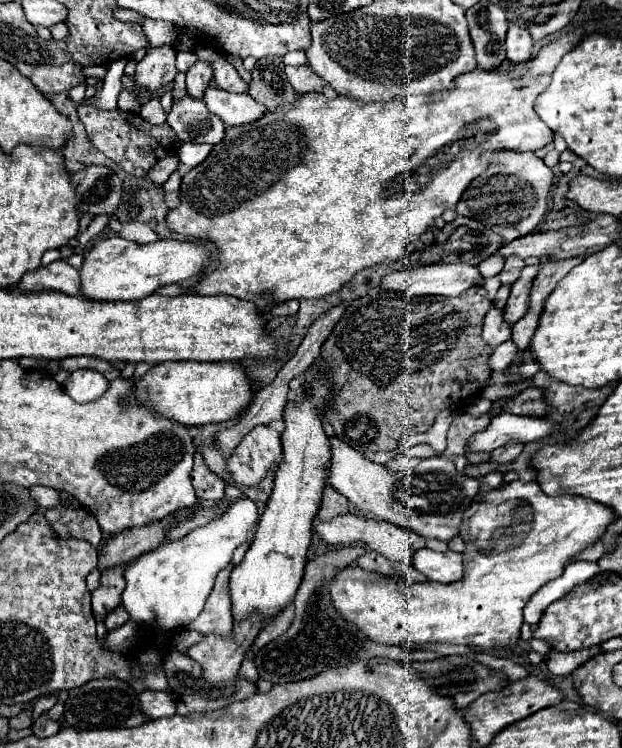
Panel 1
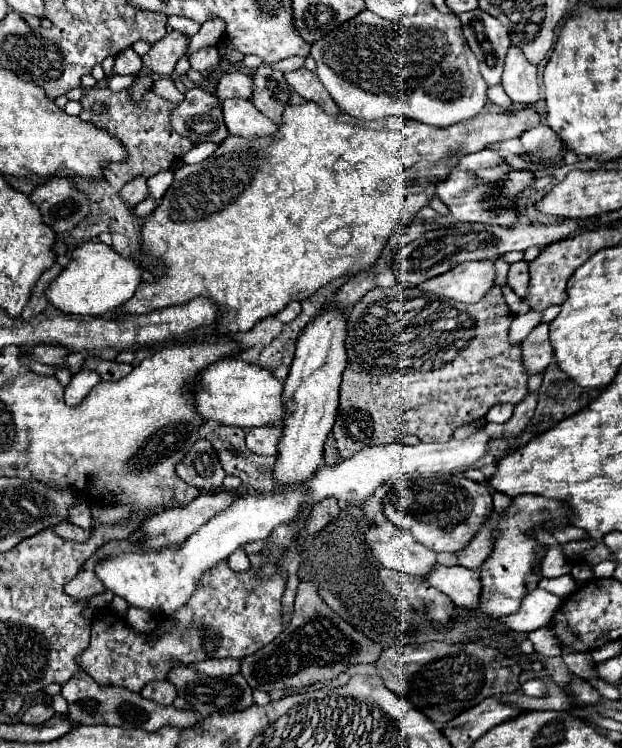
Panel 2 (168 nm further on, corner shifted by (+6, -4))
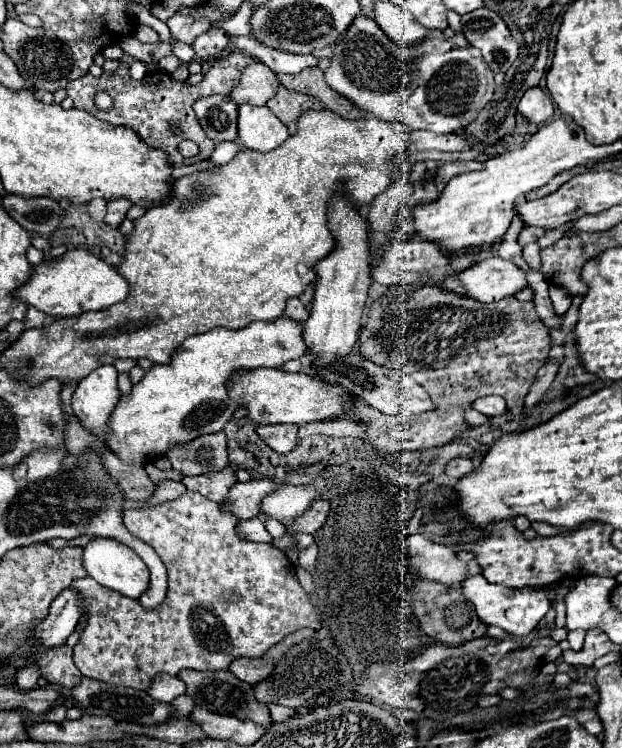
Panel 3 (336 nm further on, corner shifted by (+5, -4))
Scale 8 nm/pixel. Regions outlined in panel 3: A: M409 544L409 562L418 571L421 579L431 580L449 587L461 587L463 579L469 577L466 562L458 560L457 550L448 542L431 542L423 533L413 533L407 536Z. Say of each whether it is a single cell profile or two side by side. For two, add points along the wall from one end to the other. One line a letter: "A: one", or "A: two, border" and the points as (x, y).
A: one

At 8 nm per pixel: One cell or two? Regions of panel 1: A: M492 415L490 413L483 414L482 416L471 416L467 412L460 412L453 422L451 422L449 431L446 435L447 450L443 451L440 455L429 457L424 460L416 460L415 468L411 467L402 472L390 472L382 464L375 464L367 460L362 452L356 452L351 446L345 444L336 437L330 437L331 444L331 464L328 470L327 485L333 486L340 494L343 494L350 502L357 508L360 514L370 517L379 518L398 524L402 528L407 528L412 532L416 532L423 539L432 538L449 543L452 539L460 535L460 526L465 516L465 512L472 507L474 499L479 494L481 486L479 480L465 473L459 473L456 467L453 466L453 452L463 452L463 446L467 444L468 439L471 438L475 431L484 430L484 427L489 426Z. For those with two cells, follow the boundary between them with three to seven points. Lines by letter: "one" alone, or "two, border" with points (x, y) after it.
A: one

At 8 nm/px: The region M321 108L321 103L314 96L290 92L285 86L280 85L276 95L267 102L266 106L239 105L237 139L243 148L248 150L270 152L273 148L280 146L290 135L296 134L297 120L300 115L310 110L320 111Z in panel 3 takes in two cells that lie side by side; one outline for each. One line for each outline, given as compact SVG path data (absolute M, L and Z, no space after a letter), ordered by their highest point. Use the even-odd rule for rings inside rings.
M280 85L266 107L288 127L289 133L294 135L297 132L297 120L300 115L310 110L320 111L322 105L314 96L290 92L285 86Z
M242 104L238 113L237 139L243 148L270 152L291 135L288 127L266 106Z

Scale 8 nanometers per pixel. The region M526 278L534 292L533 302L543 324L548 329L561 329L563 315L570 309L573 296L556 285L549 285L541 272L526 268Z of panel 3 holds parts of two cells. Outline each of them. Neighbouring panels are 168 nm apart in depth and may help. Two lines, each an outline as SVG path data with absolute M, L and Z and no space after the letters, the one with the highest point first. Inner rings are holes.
M526 268L526 278L530 289L534 292L533 302L537 308L543 324L548 329L561 329L563 327L563 315L557 314L550 298L549 283L541 272Z
M549 285L549 291L554 310L564 315L571 307L573 296L565 288L556 285Z

